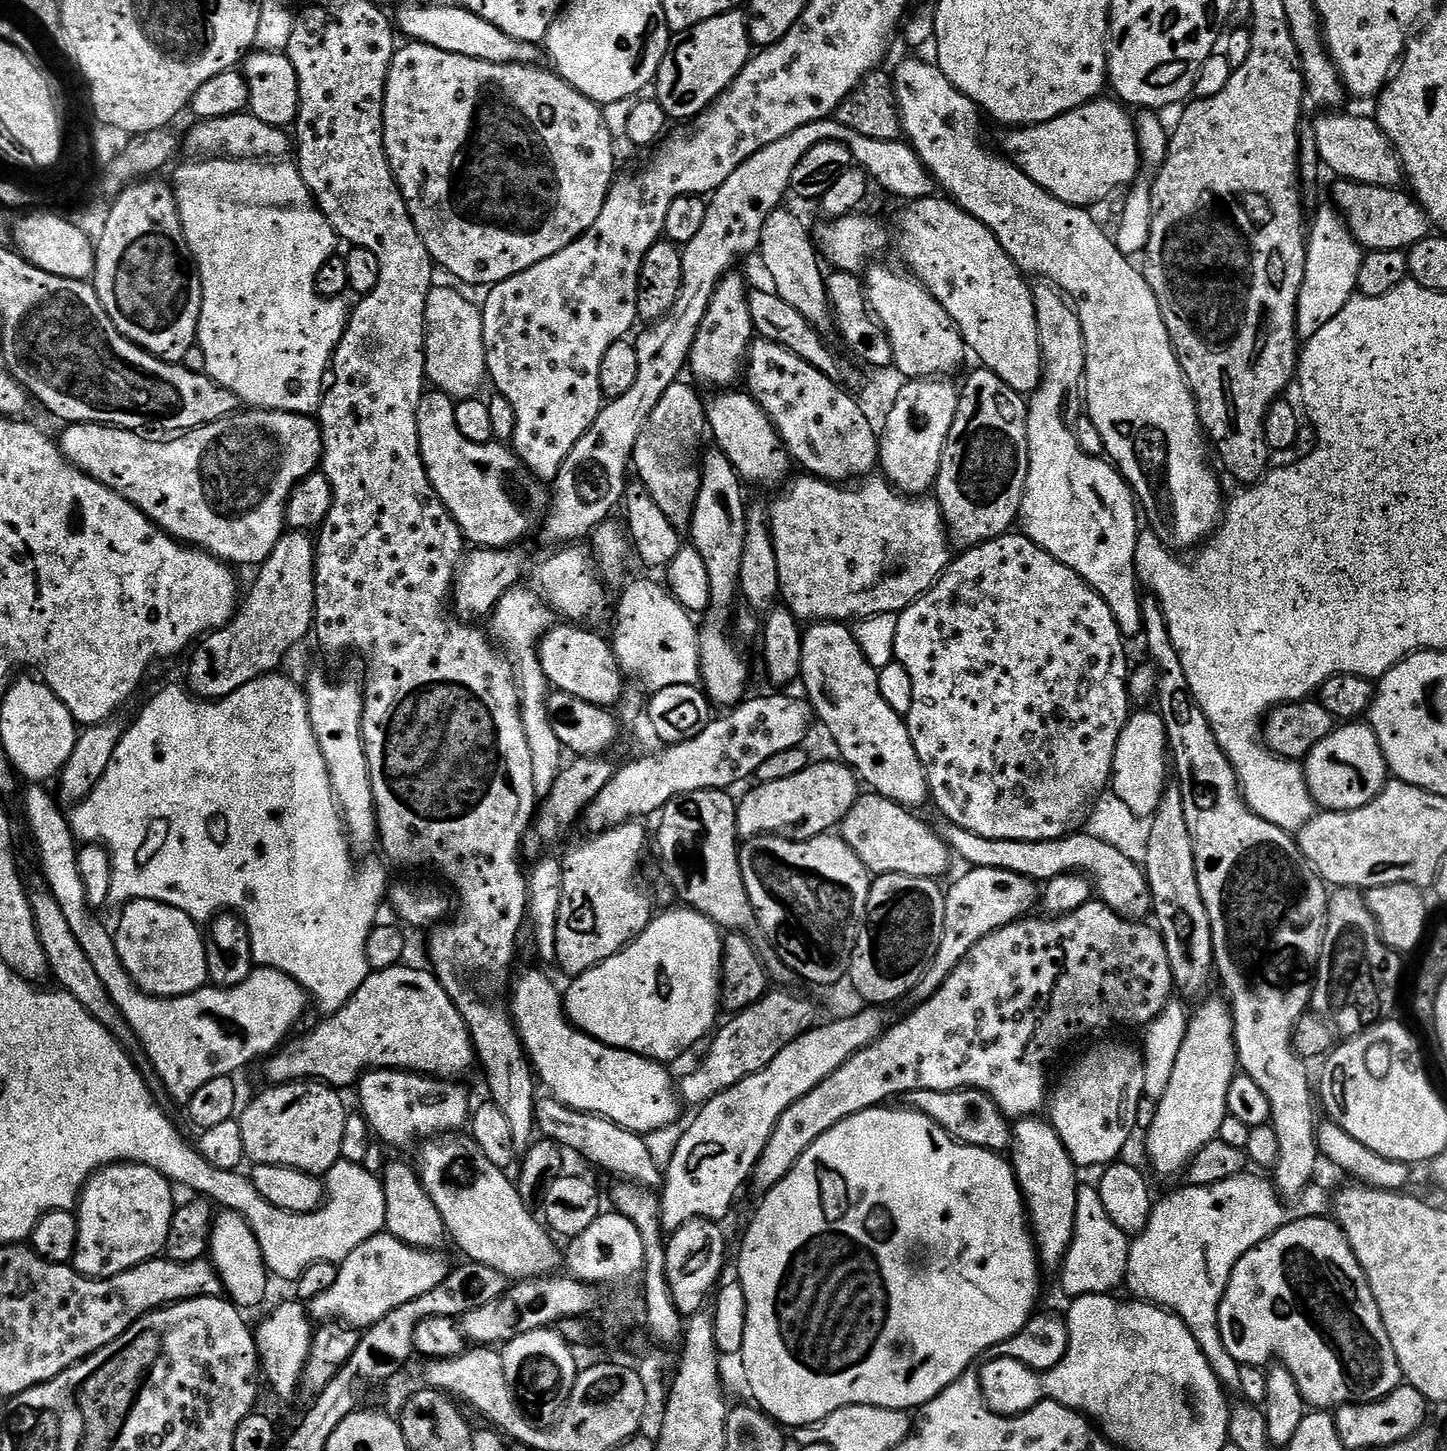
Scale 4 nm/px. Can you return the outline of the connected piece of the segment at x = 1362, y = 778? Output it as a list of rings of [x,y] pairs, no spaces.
[[[1344,722],[1333,727],[1328,736],[1322,738],[1320,742],[1310,749],[1306,759],[1303,761],[1302,767],[1308,789],[1321,809],[1329,812],[1358,810],[1370,803],[1384,789],[1385,783],[1389,779],[1388,763],[1384,761],[1382,746],[1378,746],[1378,738],[1374,734],[1371,723],[1358,723],[1362,722]]]

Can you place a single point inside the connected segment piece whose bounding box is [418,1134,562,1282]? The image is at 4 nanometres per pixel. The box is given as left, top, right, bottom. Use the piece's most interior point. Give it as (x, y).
(481, 1207)

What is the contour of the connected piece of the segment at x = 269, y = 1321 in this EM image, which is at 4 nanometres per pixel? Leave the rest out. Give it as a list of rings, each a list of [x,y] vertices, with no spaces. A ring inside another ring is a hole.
[[[295,1299],[280,1304],[260,1325],[255,1325],[256,1354],[262,1376],[272,1383],[272,1388],[284,1400],[296,1400],[300,1387],[300,1375],[304,1373],[304,1363],[312,1345],[313,1321],[307,1307]]]

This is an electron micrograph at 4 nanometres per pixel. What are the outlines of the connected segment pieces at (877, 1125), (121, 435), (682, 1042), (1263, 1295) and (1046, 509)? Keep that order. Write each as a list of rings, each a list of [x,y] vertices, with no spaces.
[[[877,1106],[867,1108],[861,1112],[855,1112],[850,1118],[838,1122],[826,1134],[822,1134],[814,1141],[808,1149],[798,1158],[796,1165],[782,1178],[763,1197],[760,1209],[756,1212],[756,1217],[752,1220],[752,1225],[748,1228],[748,1233],[744,1236],[744,1241],[740,1244],[740,1264],[738,1271],[740,1273],[740,1285],[746,1296],[746,1330],[744,1338],[744,1351],[742,1361],[744,1360],[744,1376],[748,1379],[748,1388],[752,1391],[752,1396],[757,1405],[763,1411],[767,1412],[773,1420],[781,1425],[789,1424],[792,1430],[797,1428],[807,1428],[810,1424],[819,1424],[839,1408],[845,1408],[851,1404],[861,1404],[862,1406],[878,1406],[879,1408],[899,1408],[901,1410],[919,1410],[925,1404],[929,1404],[933,1398],[946,1386],[955,1382],[965,1370],[973,1367],[976,1359],[983,1357],[988,1348],[995,1344],[1000,1344],[1011,1339],[1028,1324],[1036,1308],[1036,1295],[1040,1292],[1040,1272],[1042,1265],[1038,1259],[1036,1251],[1036,1242],[1032,1238],[1032,1230],[1028,1223],[1026,1209],[1024,1206],[1024,1196],[1020,1192],[1020,1183],[1016,1180],[1016,1169],[1001,1153],[992,1152],[988,1148],[975,1148],[969,1144],[959,1143],[946,1130],[942,1130],[940,1124],[934,1123],[926,1114],[916,1111],[911,1106],[904,1108],[888,1108],[892,1106]]]
[[[254,408],[244,410],[241,416],[229,414],[222,420],[215,420],[213,424],[204,424],[201,428],[193,428],[191,432],[177,435],[175,438],[168,438],[165,444],[159,444],[159,439],[145,438],[141,433],[130,432],[127,428],[114,428],[107,424],[73,424],[69,423],[68,428],[61,436],[58,436],[60,452],[71,464],[76,465],[81,472],[94,478],[100,484],[105,484],[110,490],[114,490],[122,498],[130,501],[138,511],[147,514],[161,532],[167,532],[174,540],[181,541],[189,546],[204,549],[205,552],[216,556],[218,559],[227,562],[229,565],[263,564],[266,557],[272,553],[274,546],[279,542],[286,531],[284,510],[288,505],[288,498],[292,491],[302,482],[317,471],[322,464],[322,453],[324,444],[320,441],[320,426],[312,416],[300,416],[297,412],[271,412],[265,408]]]
[[[675,906],[669,912],[653,915],[648,921],[646,930],[641,932],[632,943],[622,949],[618,954],[614,954],[610,958],[606,958],[601,964],[596,964],[590,970],[586,970],[583,974],[575,977],[571,981],[572,984],[563,993],[564,997],[564,1013],[568,1016],[569,1021],[575,1024],[579,1031],[584,1032],[587,1036],[593,1036],[596,1040],[608,1044],[611,1048],[621,1048],[627,1052],[633,1052],[639,1056],[644,1056],[648,1060],[657,1062],[669,1062],[668,1060],[676,1060],[683,1054],[687,1048],[692,1048],[704,1035],[707,1037],[709,1033],[717,1027],[716,1011],[722,1008],[722,993],[720,990],[720,969],[723,959],[723,941],[721,929],[710,918],[706,918],[701,912],[694,912],[687,906]]]
[[[1301,1216],[1299,1220],[1291,1220],[1282,1226],[1270,1238],[1266,1238],[1258,1246],[1254,1246],[1236,1263],[1228,1279],[1224,1297],[1218,1310],[1218,1330],[1222,1334],[1222,1342],[1226,1350],[1241,1366],[1268,1366],[1277,1356],[1279,1363],[1290,1374],[1294,1374],[1294,1382],[1298,1382],[1298,1390],[1302,1394],[1305,1405],[1316,1410],[1335,1410],[1343,1404],[1369,1404],[1372,1400],[1380,1400],[1389,1396],[1402,1383],[1398,1358],[1394,1354],[1394,1346],[1390,1346],[1390,1334],[1386,1334],[1386,1326],[1382,1322],[1382,1314],[1378,1310],[1378,1302],[1374,1302],[1374,1294],[1368,1285],[1366,1274],[1346,1238],[1346,1234],[1335,1219],[1328,1216]]]
[[[1047,282],[1033,283],[1031,289],[1034,314],[1038,322],[1042,371],[1040,384],[1027,401],[1028,473],[1024,483],[1024,497],[1020,503],[1018,524],[1019,527],[1024,527],[1021,528],[1023,535],[1029,536],[1039,548],[1049,552],[1055,560],[1062,562],[1070,570],[1074,570],[1074,574],[1082,577],[1099,594],[1102,602],[1110,606],[1110,614],[1114,614],[1121,636],[1139,637],[1142,632],[1143,614],[1142,592],[1138,587],[1136,575],[1136,537],[1138,535],[1136,497],[1133,496],[1124,477],[1107,459],[1087,456],[1079,448],[1073,425],[1070,423],[1076,403],[1079,405],[1082,400],[1084,379],[1084,339],[1076,309],[1065,299],[1059,288]]]

